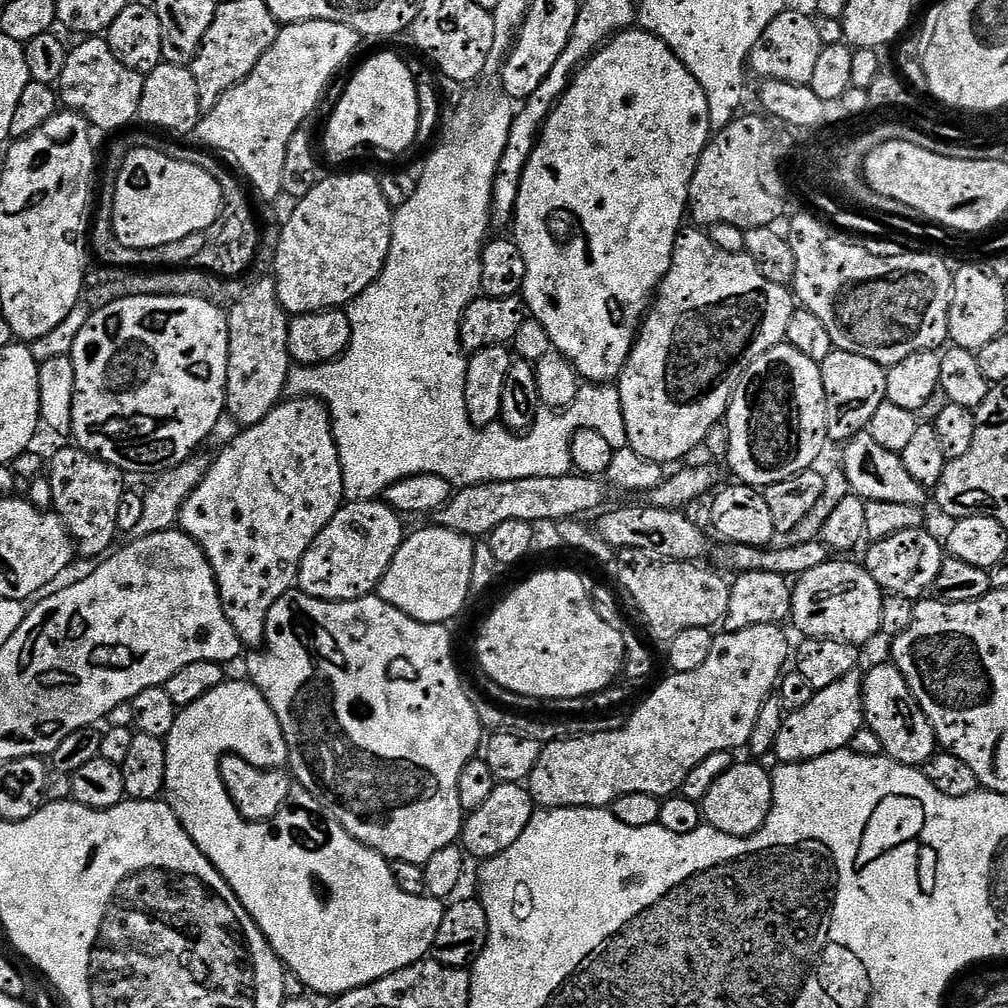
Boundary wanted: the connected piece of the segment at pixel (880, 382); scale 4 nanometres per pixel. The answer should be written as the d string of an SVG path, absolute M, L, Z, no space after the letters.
M834 350L824 360L819 361L822 374L822 386L826 392L826 430L829 441L847 442L861 435L867 429L870 418L874 418L874 410L886 403L886 378L888 373L885 365L874 362L870 358L862 358L858 354Z

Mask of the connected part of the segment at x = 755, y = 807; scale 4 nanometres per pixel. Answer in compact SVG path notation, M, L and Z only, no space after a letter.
M733 763L732 768L726 770L726 774L722 774L722 778L714 782L714 786L710 786L710 791L706 793L706 798L702 801L702 820L711 831L731 836L753 836L766 822L772 809L772 773L767 767L764 769L760 765L763 763L752 763L756 764Z

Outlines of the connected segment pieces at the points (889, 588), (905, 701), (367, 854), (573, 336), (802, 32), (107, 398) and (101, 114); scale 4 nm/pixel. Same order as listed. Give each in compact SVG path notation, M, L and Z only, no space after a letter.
M919 526L890 534L890 538L871 541L867 546L868 553L862 559L862 566L868 571L870 578L874 578L874 582L878 582L878 586L885 593L904 596L911 601L923 597L927 593L924 591L927 588L929 591L935 585L938 570L946 559L941 541L939 544L930 533L923 532Z
M876 664L863 673L863 701L864 723L882 742L883 755L900 764L927 764L938 750L938 741L922 706L910 694L910 686L906 686L906 678L902 678L895 664Z
M225 679L223 684L214 686L214 690L210 690L210 694L202 694L202 698L198 698L198 702L179 709L176 713L174 730L170 730L170 734L164 740L164 749L166 750L166 782L162 793L163 799L174 810L174 814L186 830L186 834L190 834L190 838L200 847L205 858L220 871L222 878L232 887L234 894L242 902L242 906L251 914L252 922L260 927L260 933L263 934L268 945L280 957L285 969L291 975L293 972L309 988L309 990L307 989L309 993L321 992L322 995L328 996L327 998L335 998L343 992L349 992L355 988L366 986L375 980L386 978L414 962L425 959L431 953L434 934L438 934L438 926L444 917L445 905L441 901L429 898L427 895L419 894L420 896L415 896L414 893L400 888L395 874L392 873L393 865L389 860L382 854L375 852L370 846L358 842L358 838L351 836L342 825L330 822L330 817L325 812L324 807L307 790L299 786L293 787L288 800L277 810L274 822L253 823L251 820L244 819L239 810L236 809L235 802L232 801L220 777L219 764L224 756L232 753L241 756L246 762L253 764L255 767L264 769L280 770L288 764L288 747L286 746L286 738L282 734L282 726L278 722L274 710L270 710L264 695L247 679Z
M636 26L615 33L603 47L580 64L567 88L548 113L522 170L514 213L514 239L524 263L522 303L527 315L537 320L542 330L546 330L553 349L572 363L581 381L590 384L619 381L620 372L634 350L638 329L650 307L650 301L670 268L676 233L681 231L686 220L690 169L703 154L709 139L708 103L704 91L698 86L690 70L686 70L683 62L668 49L666 42Z
M785 10L763 25L760 37L747 49L747 67L760 80L777 80L791 84L807 84L811 82L814 62L819 56L821 43L814 30L813 17Z
M131 296L122 298L105 308L97 308L91 313L92 317L81 326L72 340L70 355L74 364L74 410L72 411L71 439L81 453L94 456L113 464L125 474L131 472L152 472L159 474L169 468L177 468L192 459L196 448L203 440L207 441L212 435L214 426L226 412L226 378L228 377L228 317L225 309L209 300L193 296Z
M84 38L73 52L64 58L58 81L58 100L65 109L79 112L93 129L105 128L112 132L124 128L137 119L144 76L130 70L114 58L107 39Z

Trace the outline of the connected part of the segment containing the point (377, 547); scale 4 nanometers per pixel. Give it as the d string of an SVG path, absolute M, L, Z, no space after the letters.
M379 499L345 503L306 550L296 575L295 587L315 600L360 600L363 596L373 595L404 541L406 529L400 520L403 520L401 513Z

